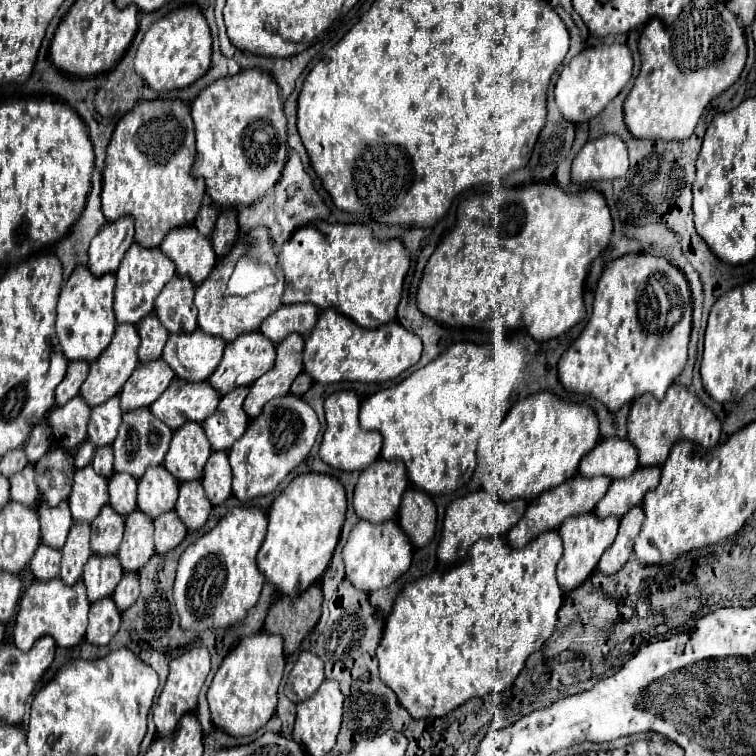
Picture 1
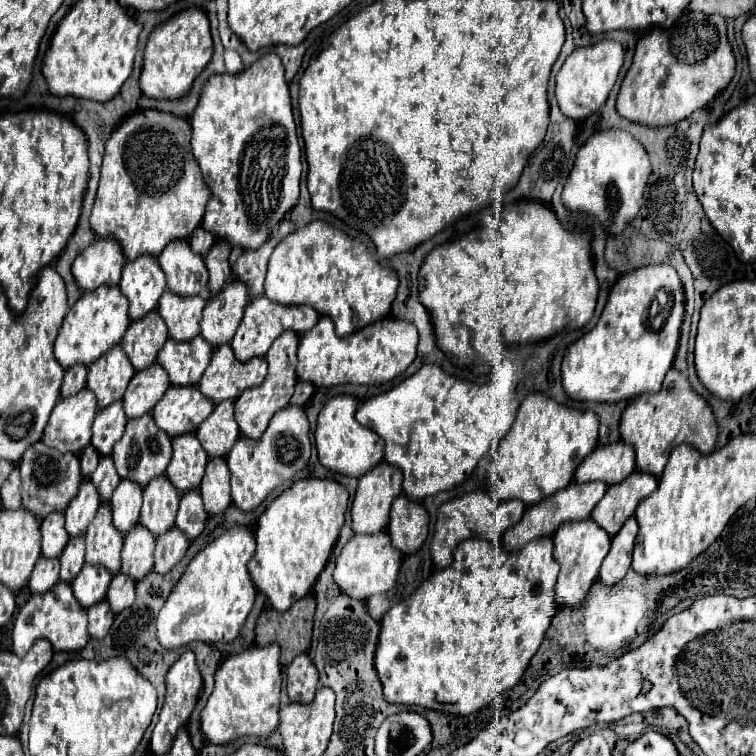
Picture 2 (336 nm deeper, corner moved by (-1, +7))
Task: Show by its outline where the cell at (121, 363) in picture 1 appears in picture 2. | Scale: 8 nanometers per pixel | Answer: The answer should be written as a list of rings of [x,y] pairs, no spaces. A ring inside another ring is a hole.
[[[121,345],[107,351],[101,359],[89,365],[87,389],[91,389],[97,397],[99,409],[105,409],[113,401],[123,399],[123,393],[135,375],[133,365],[129,363]]]

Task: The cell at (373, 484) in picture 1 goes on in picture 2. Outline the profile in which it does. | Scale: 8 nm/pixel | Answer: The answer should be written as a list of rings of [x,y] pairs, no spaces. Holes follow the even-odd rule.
[[[385,461],[359,477],[357,493],[351,505],[353,533],[371,535],[385,531],[391,503],[397,495],[401,495],[401,491],[401,471]]]

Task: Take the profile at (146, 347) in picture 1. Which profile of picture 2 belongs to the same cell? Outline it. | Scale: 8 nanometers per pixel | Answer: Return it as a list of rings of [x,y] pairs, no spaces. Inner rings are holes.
[[[151,311],[149,315],[145,315],[145,319],[131,321],[121,347],[135,371],[143,371],[145,367],[151,367],[155,363],[155,357],[165,345],[167,337],[169,335],[165,321],[157,311]]]

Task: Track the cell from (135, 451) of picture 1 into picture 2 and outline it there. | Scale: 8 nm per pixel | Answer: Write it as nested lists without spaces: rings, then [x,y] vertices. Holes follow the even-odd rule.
[[[143,415],[139,419],[131,419],[125,427],[123,437],[115,443],[113,449],[113,461],[117,467],[117,473],[121,475],[121,479],[131,479],[135,483],[139,483],[141,487],[149,485],[151,479],[165,475],[165,469],[171,461],[171,437],[161,431],[151,415]]]

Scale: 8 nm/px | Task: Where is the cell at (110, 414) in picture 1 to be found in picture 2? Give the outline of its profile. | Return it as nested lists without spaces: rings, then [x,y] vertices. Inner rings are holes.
[[[121,401],[101,409],[93,423],[93,439],[91,439],[93,447],[101,455],[111,455],[115,441],[119,441],[125,431],[125,423],[127,423],[127,415],[123,411]]]

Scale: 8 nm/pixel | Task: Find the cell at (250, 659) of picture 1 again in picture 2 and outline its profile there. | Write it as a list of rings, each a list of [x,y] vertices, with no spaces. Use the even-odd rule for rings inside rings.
[[[279,645],[251,647],[239,655],[227,657],[215,673],[215,689],[201,711],[201,731],[209,743],[227,745],[239,737],[269,737],[279,725],[281,693]]]

